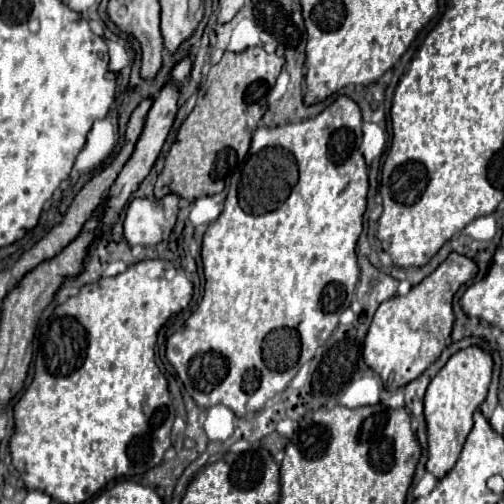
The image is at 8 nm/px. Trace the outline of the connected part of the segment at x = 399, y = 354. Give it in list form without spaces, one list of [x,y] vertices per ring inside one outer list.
[[[451,252],[447,260],[417,286],[413,286],[409,294],[395,296],[377,308],[363,344],[363,360],[381,376],[387,390],[395,390],[413,382],[439,358],[451,336],[451,300],[455,292],[475,274],[477,264],[471,258]]]

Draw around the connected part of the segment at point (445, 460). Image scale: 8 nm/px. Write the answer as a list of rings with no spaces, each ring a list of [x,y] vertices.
[[[469,346],[455,352],[447,364],[437,372],[425,392],[425,418],[427,418],[427,440],[429,440],[429,458],[427,472],[435,478],[443,478],[457,462],[467,434],[473,428],[473,412],[481,406],[487,396],[491,382],[493,358],[479,346]]]

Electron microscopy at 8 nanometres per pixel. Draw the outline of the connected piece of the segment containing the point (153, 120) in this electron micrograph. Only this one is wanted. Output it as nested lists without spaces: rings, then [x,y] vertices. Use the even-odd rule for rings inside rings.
[[[185,56],[183,60],[179,60],[179,62],[171,68],[169,82],[161,88],[157,100],[153,102],[153,106],[151,106],[151,110],[149,110],[149,114],[147,114],[147,120],[145,120],[145,126],[143,126],[143,134],[139,136],[139,142],[137,142],[137,146],[135,146],[133,156],[129,158],[127,166],[121,170],[119,178],[115,180],[115,184],[113,184],[111,190],[109,190],[107,210],[103,212],[103,218],[101,218],[101,224],[105,224],[105,228],[111,228],[111,226],[113,226],[113,222],[117,220],[121,208],[129,202],[129,196],[137,190],[137,186],[139,186],[139,184],[145,180],[145,176],[151,172],[151,168],[153,168],[153,164],[155,164],[155,160],[157,160],[157,156],[159,156],[159,152],[161,152],[161,148],[163,148],[163,142],[165,142],[165,138],[167,138],[167,134],[169,134],[169,130],[171,130],[171,126],[173,126],[173,122],[175,122],[175,114],[177,114],[177,110],[179,110],[179,94],[181,94],[183,82],[185,82],[185,78],[189,76],[189,72],[191,72],[191,56]]]

